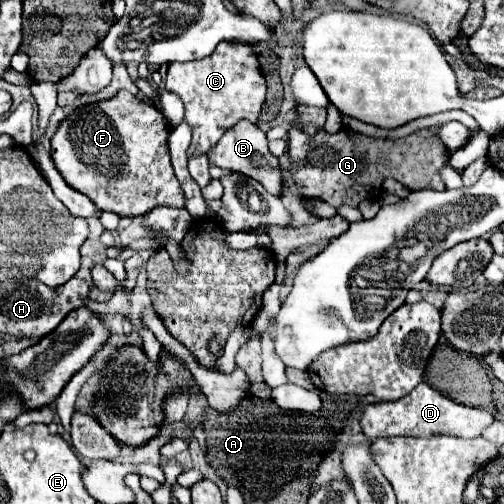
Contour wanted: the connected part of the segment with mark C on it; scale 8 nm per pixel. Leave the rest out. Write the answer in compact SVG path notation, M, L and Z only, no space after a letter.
M241 40L219 42L217 50L203 60L183 64L171 62L165 78L165 88L179 94L185 104L185 118L193 128L189 156L207 152L239 120L257 122L265 100L265 78L259 68L257 54L249 44L243 44Z

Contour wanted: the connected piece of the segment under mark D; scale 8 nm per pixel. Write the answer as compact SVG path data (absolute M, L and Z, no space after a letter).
M421 382L407 398L397 402L377 402L363 410L361 414L361 428L365 438L385 438L385 436L417 436L429 438L435 434L447 436L461 436L461 438L475 438L493 422L493 416L483 408L471 408L457 404L431 388L427 382Z

